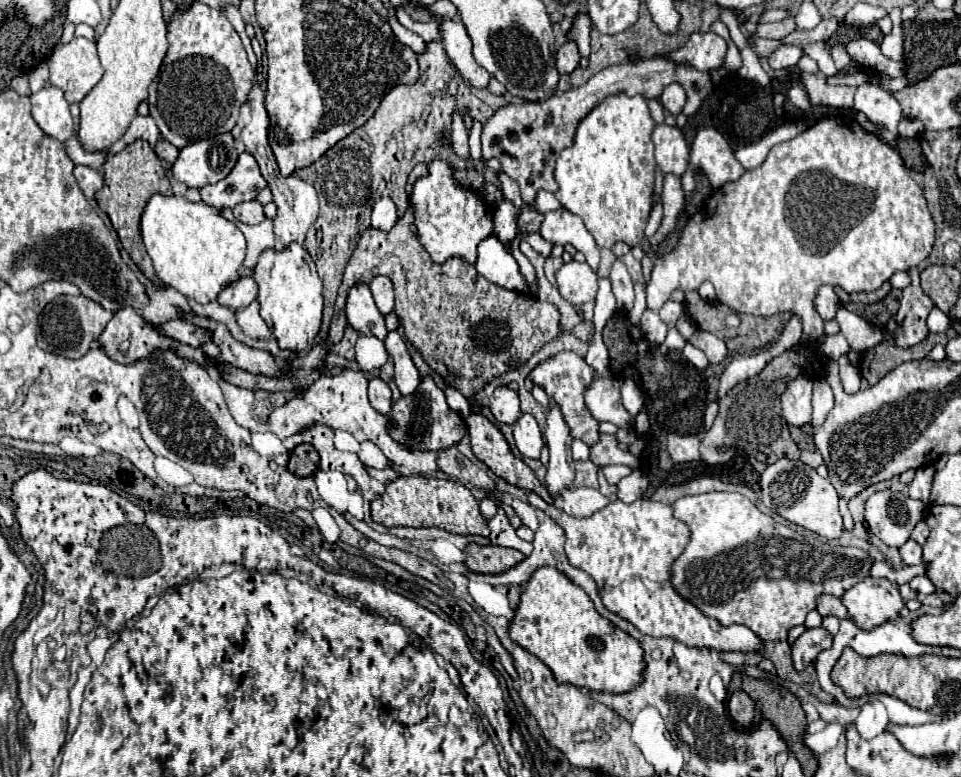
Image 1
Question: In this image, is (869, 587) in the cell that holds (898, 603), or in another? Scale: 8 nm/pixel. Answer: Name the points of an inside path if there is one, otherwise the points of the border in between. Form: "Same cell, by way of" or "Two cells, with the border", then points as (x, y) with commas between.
Same cell, by way of (881, 600)

